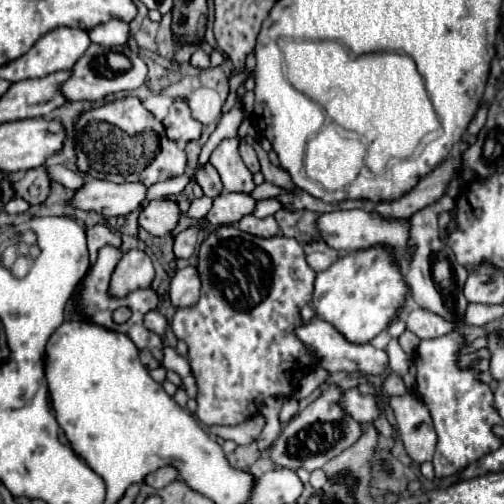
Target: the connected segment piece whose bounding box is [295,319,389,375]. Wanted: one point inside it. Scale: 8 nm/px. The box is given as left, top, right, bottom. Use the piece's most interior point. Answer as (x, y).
(322, 340)

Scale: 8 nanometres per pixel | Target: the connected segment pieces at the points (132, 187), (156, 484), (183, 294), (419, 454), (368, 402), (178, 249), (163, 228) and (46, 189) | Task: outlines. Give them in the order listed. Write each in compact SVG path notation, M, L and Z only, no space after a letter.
M89 181L75 191L73 205L85 211L97 211L103 217L125 217L139 209L147 197L143 183L111 183L111 181Z
M161 467L161 469L157 469L155 473L151 473L151 475L147 475L147 479L145 479L145 483L147 485L151 485L153 489L163 489L167 483L171 483L171 481L175 481L177 479L177 469L173 469L173 467Z
M183 267L175 273L171 279L169 297L173 301L173 307L189 307L199 301L199 273L195 267Z
M405 393L389 397L389 405L397 419L399 437L407 455L417 463L431 461L437 445L437 435L423 401L413 393Z
M351 387L347 391L343 391L339 405L343 407L343 411L347 411L347 415L351 415L359 425L363 423L371 423L375 421L381 411L379 411L379 403L375 395L361 395L357 387Z
M189 227L175 237L173 251L175 251L177 259L189 259L193 255L195 247L197 247L197 229L195 227Z
M173 199L149 201L149 205L139 211L139 227L157 237L171 233L177 221L179 221L179 207Z
M47 167L29 169L21 181L15 183L15 191L31 205L41 205L51 193L51 177Z

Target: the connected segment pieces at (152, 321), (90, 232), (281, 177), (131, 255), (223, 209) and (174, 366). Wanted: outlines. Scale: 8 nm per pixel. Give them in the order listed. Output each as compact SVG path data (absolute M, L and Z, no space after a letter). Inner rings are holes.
M149 311L149 313L145 315L145 327L147 327L149 331L153 331L153 333L157 333L157 335L163 337L165 327L167 327L167 319L165 319L159 311Z
M91 225L85 229L87 233L87 245L89 245L89 255L91 255L91 263L95 263L95 257L97 257L97 251L103 247L103 245L115 245L115 247L121 247L121 237L117 231L109 229L107 225Z
M253 143L253 149L257 151L257 157L259 157L259 161L261 161L261 171L263 171L263 175L265 175L265 181L275 183L275 185L279 185L279 187L283 187L283 189L293 189L293 187L295 187L293 181L291 181L291 177L287 175L287 171L283 171L281 167L271 165L267 153L263 151L263 147L261 147L259 143Z
M133 249L121 257L117 263L113 277L111 277L111 287L109 293L115 297L123 297L133 289L139 287L149 287L153 281L155 269L145 251Z
M223 191L219 197L213 199L213 207L211 207L211 211L207 213L205 219L213 227L233 225L241 217L253 213L253 209L255 209L255 201L251 199L251 195Z
M165 345L163 367L178 373L179 377L183 379L183 385L187 387L187 395L189 395L189 397L195 397L195 379L193 379L193 375L191 375L191 367L189 367L187 357L177 355L177 351L173 349L173 347Z

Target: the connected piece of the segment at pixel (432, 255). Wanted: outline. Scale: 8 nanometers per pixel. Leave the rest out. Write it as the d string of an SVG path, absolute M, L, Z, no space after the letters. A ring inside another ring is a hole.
M445 195L441 197L437 203L417 211L413 217L411 217L411 239L409 243L415 245L415 255L411 259L409 265L405 265L405 283L409 287L409 293L413 297L413 301L417 305L421 305L423 309L431 311L431 313L437 313L449 321L459 321L465 313L465 307L467 307L467 299L463 295L463 283L467 281L467 267L459 265L457 259L455 259L455 253L451 251L451 247L441 239L441 229L439 229L439 215L441 213L449 213L451 219L455 219L455 199ZM441 259L447 259L451 263L451 269L453 269L453 277L451 277L451 285L437 285L435 279L433 279L433 265Z

